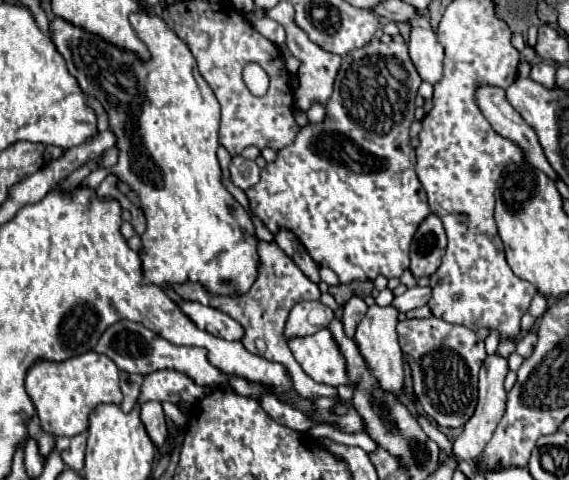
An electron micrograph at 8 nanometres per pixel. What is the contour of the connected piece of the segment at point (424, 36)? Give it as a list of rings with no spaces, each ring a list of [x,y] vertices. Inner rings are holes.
[[[412,29],[410,41],[410,59],[414,61],[422,81],[436,85],[442,79],[444,69],[444,47],[436,39],[432,29]]]

